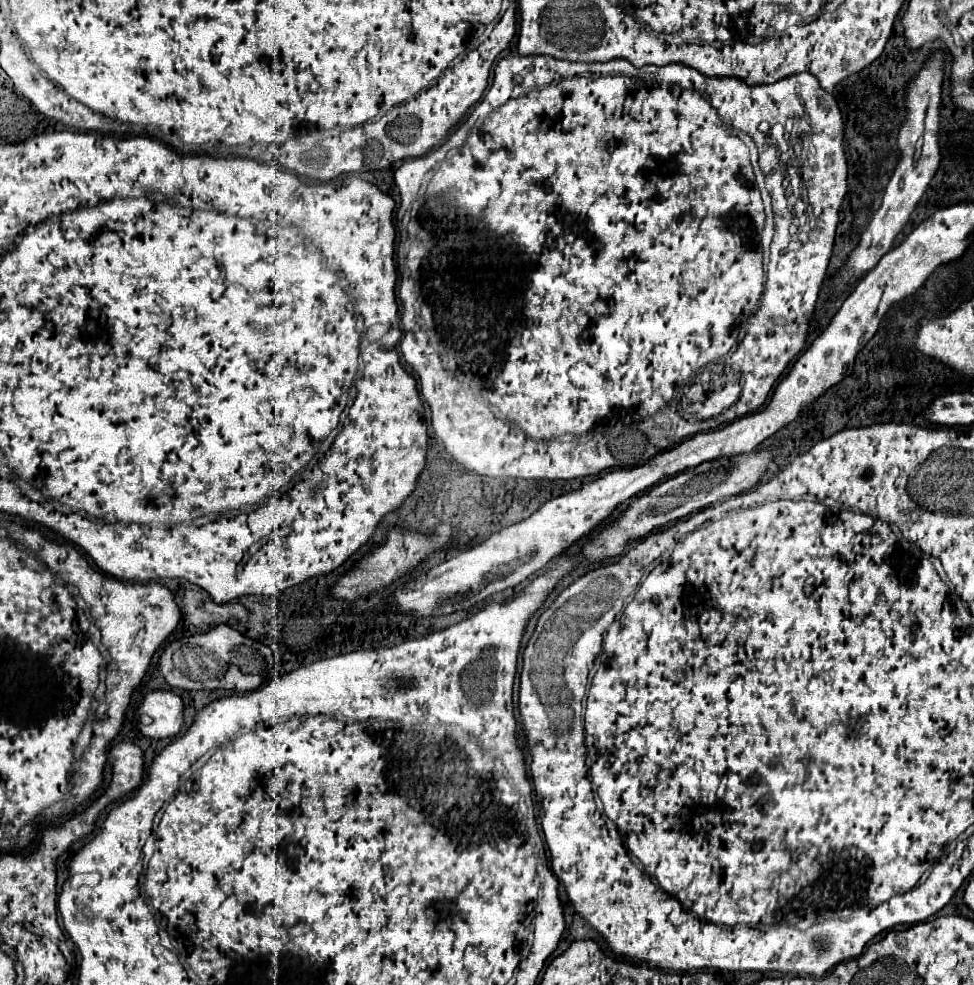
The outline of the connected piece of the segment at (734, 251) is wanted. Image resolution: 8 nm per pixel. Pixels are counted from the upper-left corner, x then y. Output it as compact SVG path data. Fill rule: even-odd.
M507 55L505 59L501 59L495 71L495 79L489 93L473 109L465 125L457 127L455 133L449 135L443 147L429 151L423 157L405 161L395 171L395 184L401 198L399 216L411 213L411 221L407 225L409 253L407 253L405 267L401 267L403 281L399 287L401 301L405 307L401 351L405 361L419 375L421 395L427 401L429 409L433 411L431 425L435 429L435 435L439 435L447 453L457 463L465 465L469 471L475 471L479 475L521 477L521 479L575 479L575 477L599 475L607 469L637 467L639 463L651 459L653 455L665 451L671 445L681 443L687 437L693 437L701 431L715 429L723 423L729 423L737 417L751 413L747 405L755 411L763 407L763 403L769 397L769 391L785 371L787 363L799 353L799 345L805 345L808 338L810 320L814 317L817 299L821 285L825 281L825 271L834 245L839 207L847 193L847 159L843 153L841 111L835 99L817 85L817 79L811 73L785 77L773 85L749 86L737 79L721 81L717 77L701 77L699 73L693 73L693 69L685 69L685 65L665 65L665 67L651 65L651 67L637 69L629 65L629 61L569 63L547 55L531 55L531 57ZM643 75L655 75L659 81L673 83L673 85L657 83L645 87L645 83L635 79ZM761 121L767 121L771 127L779 123L785 129L783 137L773 139L771 133L761 133L757 129ZM734 128L745 131L750 140L737 137ZM760 186L765 188L765 215L763 215ZM766 215L775 215L775 233L769 249L769 263L767 263L765 285L763 285L763 255L759 247L759 235L763 231L763 219L766 221ZM791 237L797 237L797 241L801 243L799 251L789 249ZM732 352L735 353L735 357L731 355L731 359L735 359L733 363L739 365L739 369L743 371L743 389L742 384L737 382L737 385L736 383L727 385L726 390L709 392L704 405L711 404L712 411L718 412L719 415L705 421L685 419L679 413L677 389L684 387L685 379L689 379L693 373Z

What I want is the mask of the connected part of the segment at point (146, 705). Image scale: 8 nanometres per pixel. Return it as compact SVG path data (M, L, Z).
M149 691L135 715L145 737L167 739L183 727L183 701L171 691Z

